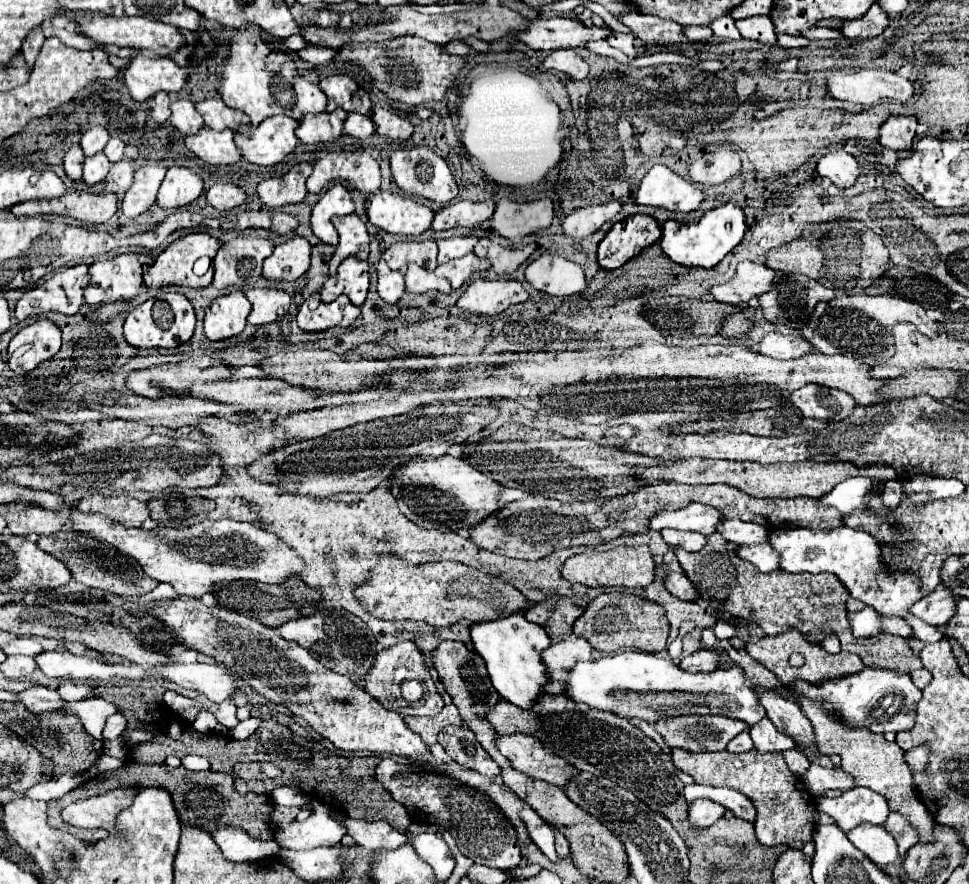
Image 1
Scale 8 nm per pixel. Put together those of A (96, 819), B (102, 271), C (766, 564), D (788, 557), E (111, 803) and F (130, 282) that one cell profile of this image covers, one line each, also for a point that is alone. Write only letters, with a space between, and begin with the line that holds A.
A E
B F
C
D

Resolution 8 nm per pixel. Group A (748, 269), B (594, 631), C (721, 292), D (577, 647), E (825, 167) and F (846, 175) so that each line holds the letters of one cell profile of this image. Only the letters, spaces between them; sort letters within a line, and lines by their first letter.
A C
B
D
E F

